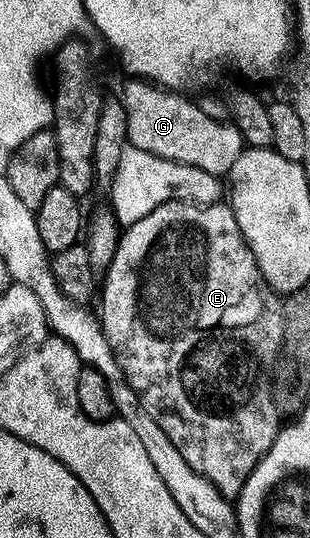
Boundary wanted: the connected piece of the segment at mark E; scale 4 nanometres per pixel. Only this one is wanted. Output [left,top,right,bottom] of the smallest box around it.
[98,200,286,499]

